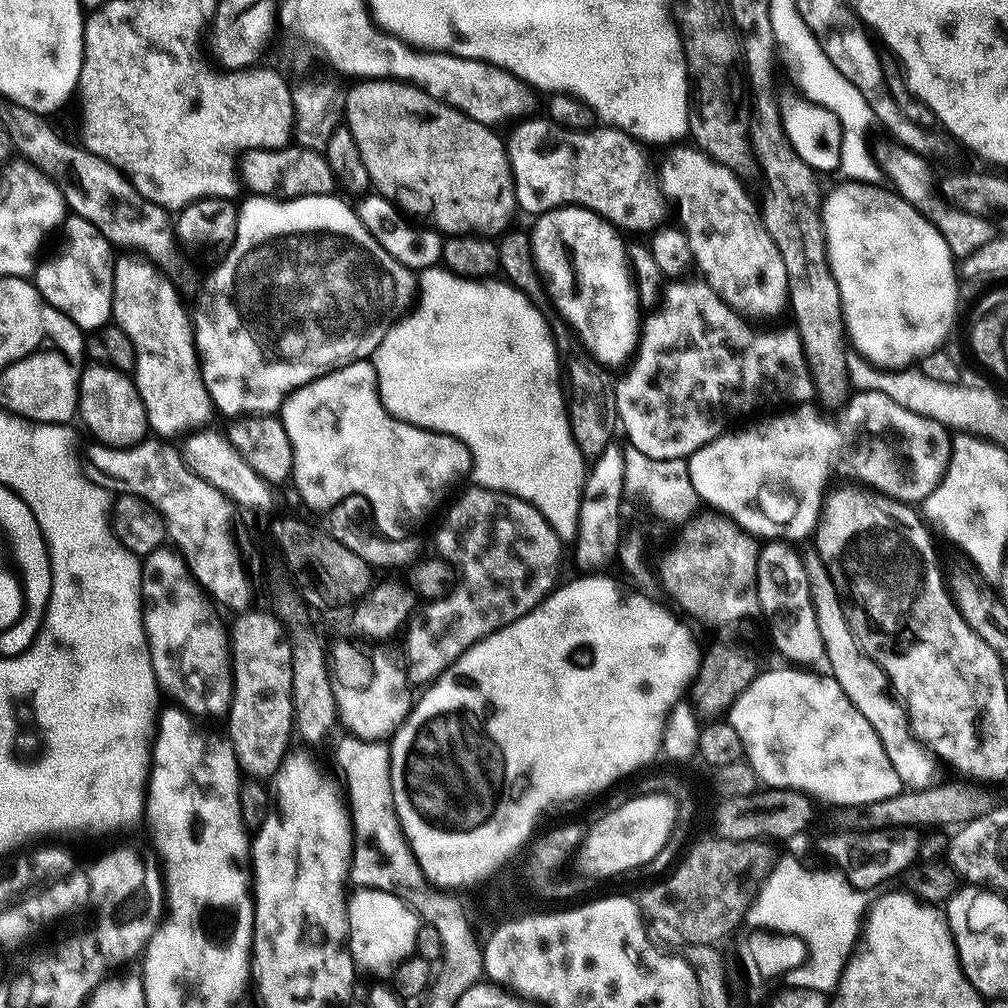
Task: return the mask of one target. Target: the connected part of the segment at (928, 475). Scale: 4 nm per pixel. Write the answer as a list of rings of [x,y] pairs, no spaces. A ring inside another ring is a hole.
[[[856,392],[848,401],[848,416],[844,420],[892,420],[900,432],[904,432],[904,448],[908,448],[908,456],[911,456],[907,464],[908,473],[912,478],[920,475],[920,481],[925,486],[935,486],[944,477],[948,469],[948,459],[952,456],[952,436],[949,429],[940,424],[937,420],[922,414],[914,414],[898,402],[890,402],[886,394],[881,392]]]

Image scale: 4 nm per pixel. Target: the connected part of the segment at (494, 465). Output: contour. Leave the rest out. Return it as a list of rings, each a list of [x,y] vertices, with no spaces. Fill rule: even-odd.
[[[436,270],[429,276],[432,277],[425,284],[423,281],[422,287],[419,289],[414,307],[401,316],[395,324],[392,324],[390,330],[386,330],[382,342],[370,357],[370,363],[376,367],[379,398],[384,404],[384,411],[390,413],[395,419],[405,420],[408,424],[428,428],[432,432],[441,432],[460,440],[470,450],[472,455],[471,475],[476,476],[475,483],[479,487],[489,488],[495,492],[505,492],[530,502],[544,515],[546,522],[550,522],[552,531],[557,532],[562,541],[575,541],[576,532],[579,530],[580,502],[584,495],[586,481],[586,457],[580,453],[580,448],[576,445],[570,411],[568,412],[567,406],[564,405],[566,388],[562,383],[562,361],[560,353],[556,350],[556,339],[552,337],[549,321],[544,321],[547,320],[545,313],[541,312],[534,302],[530,302],[526,298],[526,294],[522,294],[507,282],[495,284],[497,281],[492,278],[456,276],[447,270]]]

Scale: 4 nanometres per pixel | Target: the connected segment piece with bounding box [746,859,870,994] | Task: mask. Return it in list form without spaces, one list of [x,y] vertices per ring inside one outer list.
[[[784,859],[778,866],[780,872],[776,872],[776,876],[772,876],[772,884],[764,888],[760,904],[756,904],[756,908],[747,905],[747,927],[772,924],[772,931],[788,928],[788,932],[800,932],[800,936],[812,944],[812,960],[808,960],[808,968],[800,968],[800,972],[796,972],[800,988],[821,994],[831,993],[857,947],[864,917],[870,907],[869,893],[855,888],[847,876],[831,867],[807,868],[796,860]]]

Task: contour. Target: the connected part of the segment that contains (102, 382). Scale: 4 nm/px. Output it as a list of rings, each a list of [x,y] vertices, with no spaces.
[[[95,362],[85,363],[83,372],[80,373],[80,406],[79,419],[84,419],[86,427],[92,431],[91,439],[101,444],[107,444],[110,448],[129,448],[132,444],[139,444],[149,435],[148,415],[146,406],[136,389],[135,379],[127,372],[120,372],[105,364]]]

